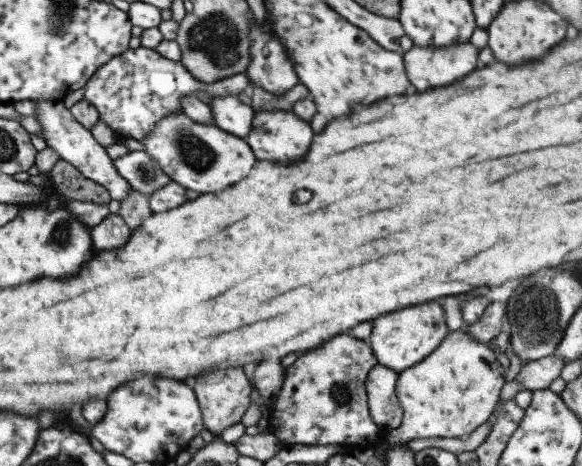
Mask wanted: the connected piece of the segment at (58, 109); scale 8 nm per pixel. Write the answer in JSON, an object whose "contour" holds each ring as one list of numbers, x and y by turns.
{"contour":[[36,100,36,111,33,116,36,118,36,122,40,124,40,132,44,134,47,146,52,148,54,152,58,152,60,159,73,164,80,170,82,176,86,176,86,178,90,178,90,180,106,187,112,200,118,200,121,203,124,198,130,196,130,188,132,186,118,174,113,158,110,158,106,148,96,142,88,128,84,128,82,124,77,122,62,100]]}

